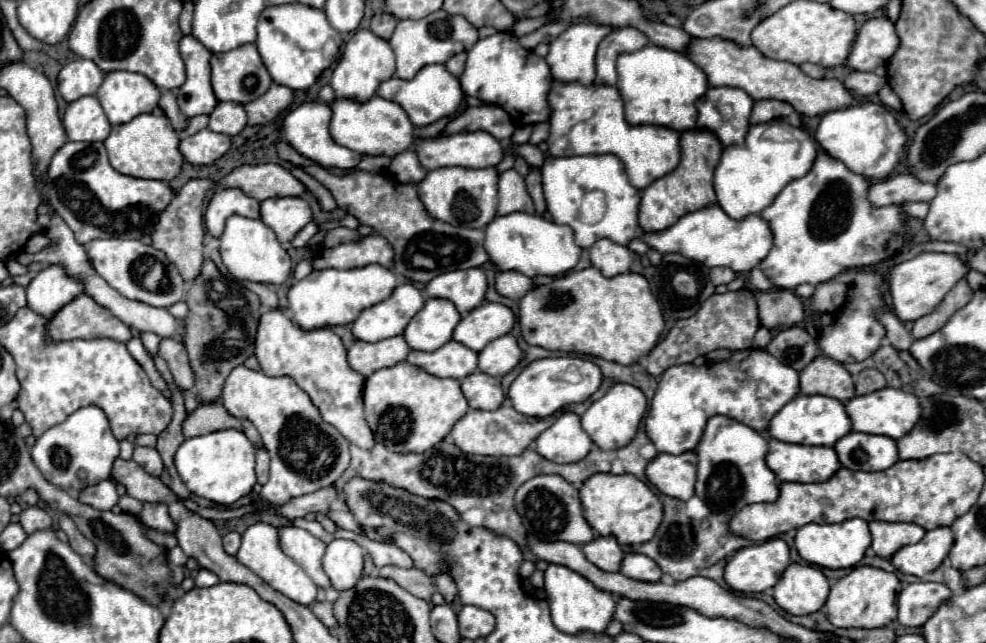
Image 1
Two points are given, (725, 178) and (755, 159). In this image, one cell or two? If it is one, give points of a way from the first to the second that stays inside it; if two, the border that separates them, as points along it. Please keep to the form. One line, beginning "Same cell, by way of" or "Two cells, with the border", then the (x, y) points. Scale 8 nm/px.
Same cell, by way of (728, 178)

